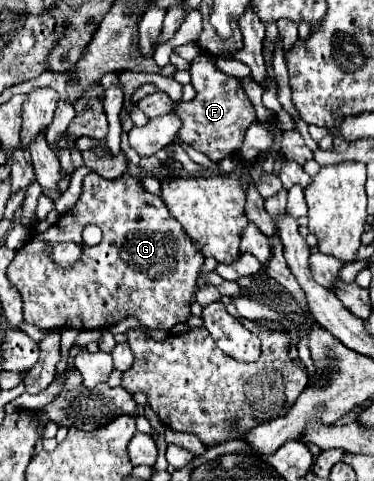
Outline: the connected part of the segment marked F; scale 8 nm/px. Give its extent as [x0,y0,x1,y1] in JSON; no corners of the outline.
[173,53,257,161]

